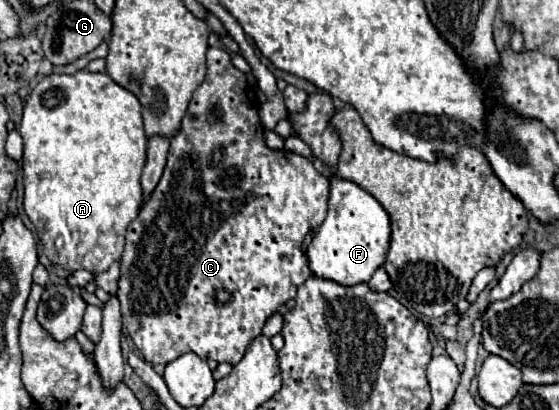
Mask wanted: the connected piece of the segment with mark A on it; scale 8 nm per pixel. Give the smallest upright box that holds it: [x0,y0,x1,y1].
[20,70,146,274]

